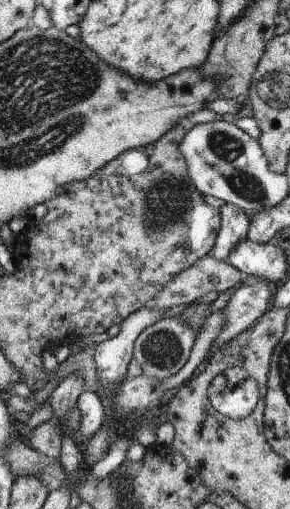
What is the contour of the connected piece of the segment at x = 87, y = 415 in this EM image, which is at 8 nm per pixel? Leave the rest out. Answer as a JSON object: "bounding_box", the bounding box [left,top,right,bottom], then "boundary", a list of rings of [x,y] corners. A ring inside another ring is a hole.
{"bounding_box":[73,390,104,442],"boundary":[[[85,390],[77,399],[77,407],[80,409],[82,423],[73,434],[76,440],[76,437],[80,435],[85,442],[102,427],[102,423],[104,423],[104,405],[102,405],[100,397],[95,392]]]}

